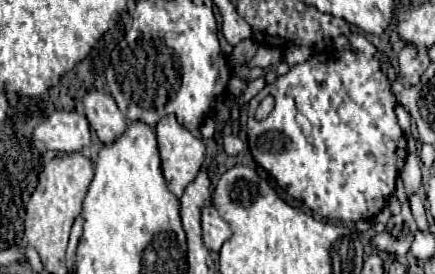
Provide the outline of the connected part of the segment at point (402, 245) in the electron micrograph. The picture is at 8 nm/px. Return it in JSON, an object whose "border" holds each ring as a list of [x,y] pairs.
{"border":[[[408,202],[408,206],[402,206],[400,214],[396,214],[388,220],[386,230],[374,238],[374,246],[388,254],[406,256],[416,232],[418,232],[418,226],[412,216],[410,202]]]}

